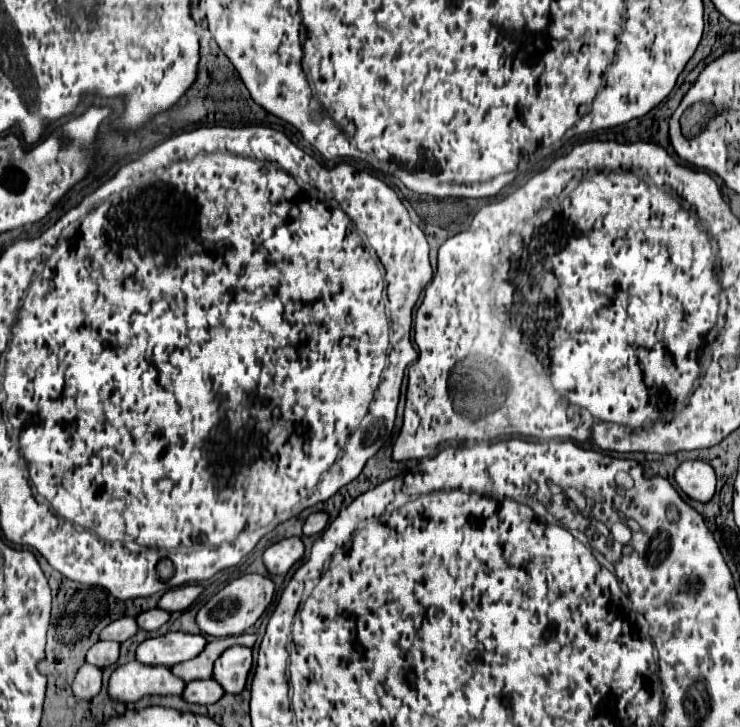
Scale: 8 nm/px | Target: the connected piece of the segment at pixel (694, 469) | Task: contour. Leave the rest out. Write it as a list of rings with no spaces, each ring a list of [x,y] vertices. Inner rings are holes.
[[[684,461],[676,473],[674,479],[678,487],[696,501],[710,501],[716,493],[716,475],[714,469],[704,461]]]

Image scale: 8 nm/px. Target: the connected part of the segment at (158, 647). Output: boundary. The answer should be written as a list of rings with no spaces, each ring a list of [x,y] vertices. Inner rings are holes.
[[[166,633],[162,637],[146,639],[136,649],[136,661],[144,665],[172,667],[176,663],[196,657],[206,645],[204,635],[190,633]]]

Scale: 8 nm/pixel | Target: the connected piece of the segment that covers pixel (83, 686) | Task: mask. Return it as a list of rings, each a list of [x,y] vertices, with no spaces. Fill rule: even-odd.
[[[86,663],[80,667],[80,671],[74,677],[72,693],[76,699],[90,701],[92,697],[96,697],[100,693],[100,687],[102,687],[102,671],[98,667]]]

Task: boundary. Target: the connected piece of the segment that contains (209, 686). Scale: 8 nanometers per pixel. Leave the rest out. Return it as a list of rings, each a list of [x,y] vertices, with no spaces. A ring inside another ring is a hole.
[[[214,679],[204,681],[190,681],[182,693],[182,699],[190,705],[208,705],[216,703],[224,695],[224,689]]]

